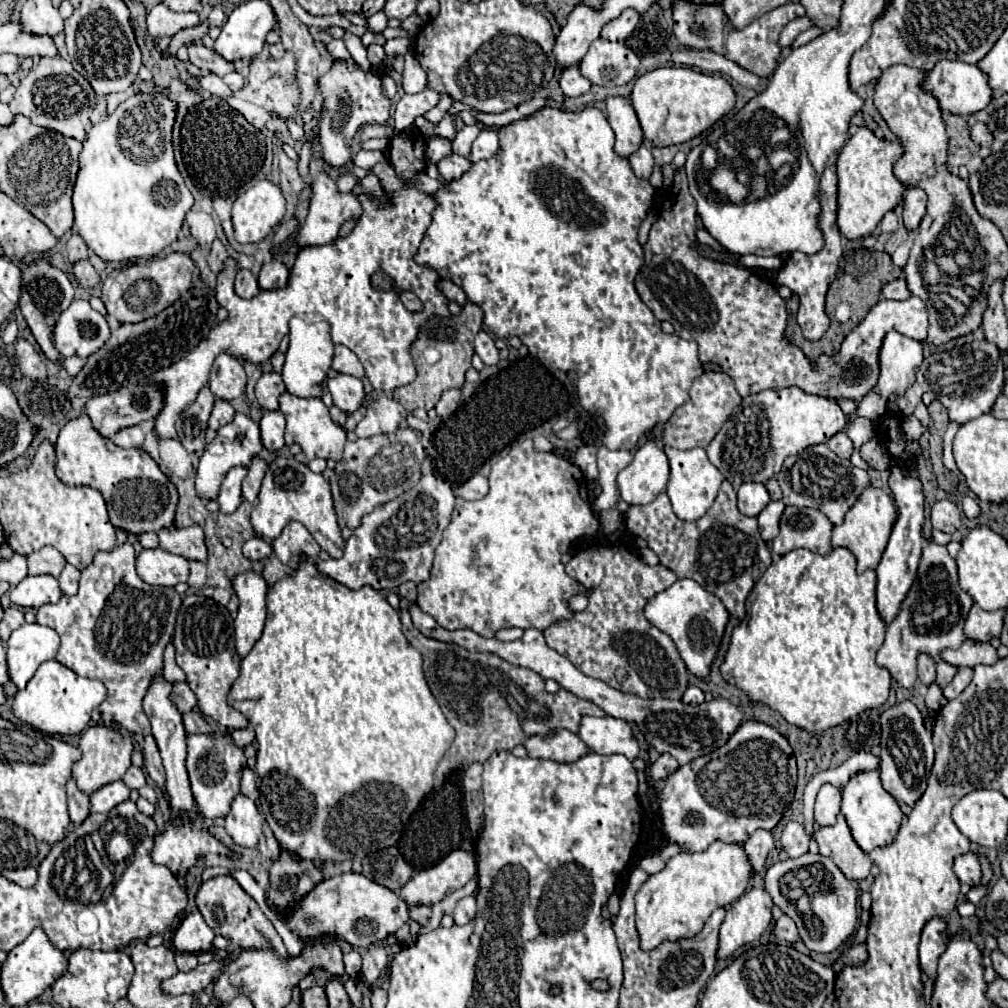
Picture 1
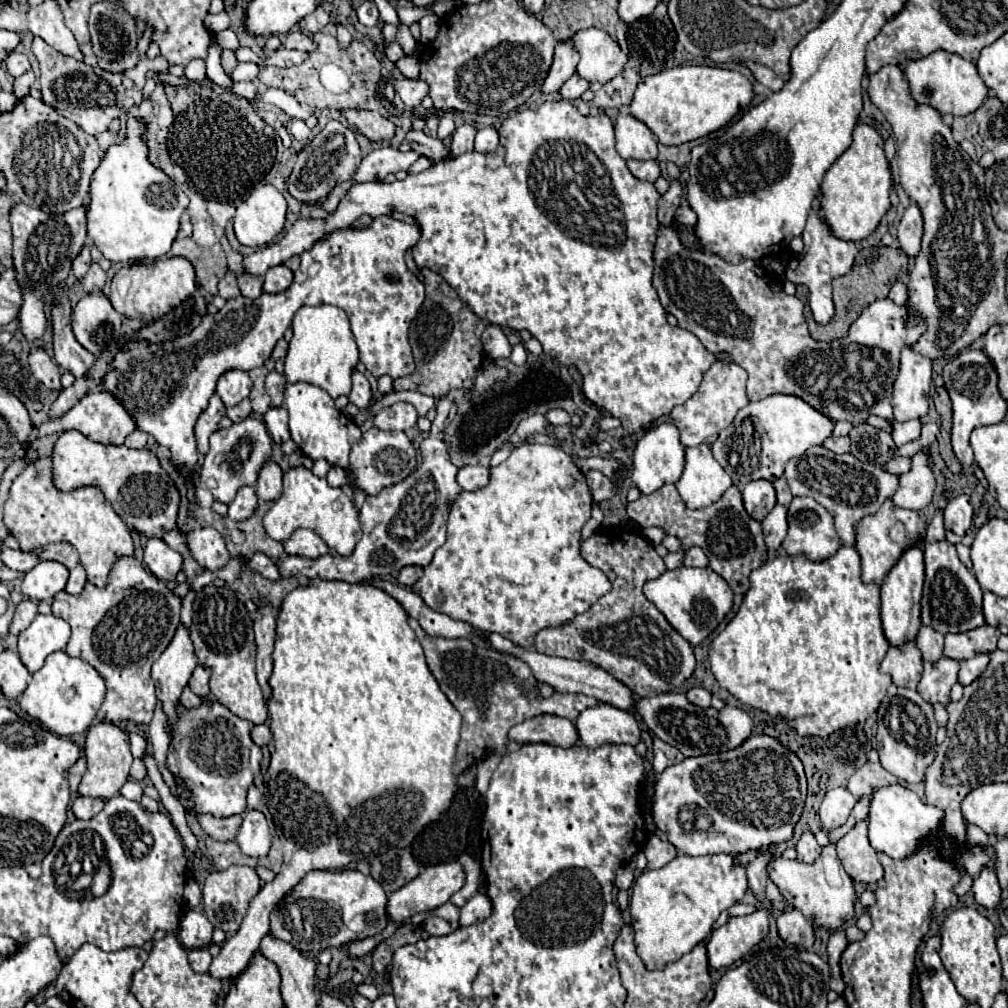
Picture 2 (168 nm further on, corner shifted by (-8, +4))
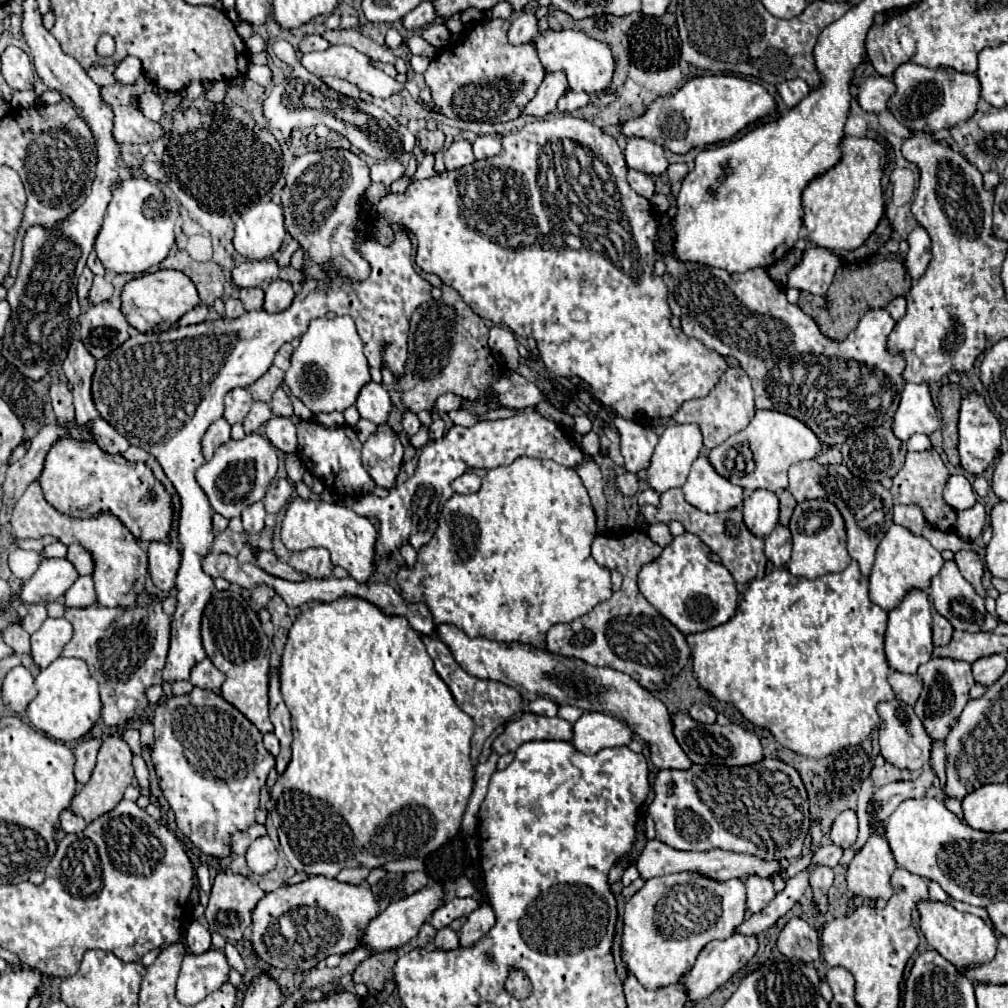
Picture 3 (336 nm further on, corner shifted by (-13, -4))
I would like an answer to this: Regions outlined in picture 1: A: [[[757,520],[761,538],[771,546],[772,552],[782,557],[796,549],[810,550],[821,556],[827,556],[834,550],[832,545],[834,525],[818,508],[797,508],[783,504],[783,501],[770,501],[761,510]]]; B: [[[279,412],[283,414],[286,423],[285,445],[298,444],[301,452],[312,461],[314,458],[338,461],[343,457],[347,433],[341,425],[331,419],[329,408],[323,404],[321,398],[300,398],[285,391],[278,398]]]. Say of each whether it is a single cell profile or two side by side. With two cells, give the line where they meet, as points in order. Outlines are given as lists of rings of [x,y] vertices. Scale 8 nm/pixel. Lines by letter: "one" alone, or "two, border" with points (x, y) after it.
A: two, border (785, 504), (779, 519), (778, 533), (770, 544)
B: one

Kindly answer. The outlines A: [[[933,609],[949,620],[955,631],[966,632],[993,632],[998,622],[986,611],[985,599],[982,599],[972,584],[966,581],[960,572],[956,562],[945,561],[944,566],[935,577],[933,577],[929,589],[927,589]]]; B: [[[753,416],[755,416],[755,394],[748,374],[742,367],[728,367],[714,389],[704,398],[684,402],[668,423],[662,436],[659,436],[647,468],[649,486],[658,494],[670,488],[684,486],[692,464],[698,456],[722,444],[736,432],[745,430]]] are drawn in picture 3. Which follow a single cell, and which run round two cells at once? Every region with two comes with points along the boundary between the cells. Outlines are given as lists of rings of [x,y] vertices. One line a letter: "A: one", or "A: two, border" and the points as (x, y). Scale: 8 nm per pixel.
A: one
B: two, border (671, 421), (694, 423), (699, 428), (705, 451)

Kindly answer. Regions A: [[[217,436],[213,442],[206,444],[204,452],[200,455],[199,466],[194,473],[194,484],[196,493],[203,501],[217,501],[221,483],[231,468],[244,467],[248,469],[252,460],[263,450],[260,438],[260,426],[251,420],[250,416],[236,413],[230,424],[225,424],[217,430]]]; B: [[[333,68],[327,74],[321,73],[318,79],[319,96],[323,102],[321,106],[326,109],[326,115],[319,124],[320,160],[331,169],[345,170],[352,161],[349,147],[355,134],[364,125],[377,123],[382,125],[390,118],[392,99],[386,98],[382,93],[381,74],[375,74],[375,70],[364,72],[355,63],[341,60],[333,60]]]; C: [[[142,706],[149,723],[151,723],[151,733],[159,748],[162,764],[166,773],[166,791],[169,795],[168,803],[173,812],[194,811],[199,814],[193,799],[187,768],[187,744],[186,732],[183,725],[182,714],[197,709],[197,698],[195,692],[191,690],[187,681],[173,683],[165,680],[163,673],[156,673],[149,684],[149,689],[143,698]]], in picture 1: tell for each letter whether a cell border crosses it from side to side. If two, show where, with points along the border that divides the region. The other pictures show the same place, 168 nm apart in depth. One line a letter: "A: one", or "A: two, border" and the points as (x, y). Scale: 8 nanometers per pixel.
A: one
B: one
C: two, border (174, 683), (170, 697), (181, 715)

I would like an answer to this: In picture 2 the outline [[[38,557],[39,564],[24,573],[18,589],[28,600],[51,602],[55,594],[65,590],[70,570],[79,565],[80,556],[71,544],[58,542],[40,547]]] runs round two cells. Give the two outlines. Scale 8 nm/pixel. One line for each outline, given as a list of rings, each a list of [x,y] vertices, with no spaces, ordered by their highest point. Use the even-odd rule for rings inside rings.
[[[67,542],[50,543],[40,547],[38,557],[40,561],[59,562],[67,570],[72,570],[72,568],[75,568],[80,563],[80,556],[76,548],[71,546],[71,544],[67,544]]]
[[[39,561],[30,572],[24,573],[18,589],[28,600],[51,602],[55,594],[65,590],[69,575],[70,570],[59,562]]]

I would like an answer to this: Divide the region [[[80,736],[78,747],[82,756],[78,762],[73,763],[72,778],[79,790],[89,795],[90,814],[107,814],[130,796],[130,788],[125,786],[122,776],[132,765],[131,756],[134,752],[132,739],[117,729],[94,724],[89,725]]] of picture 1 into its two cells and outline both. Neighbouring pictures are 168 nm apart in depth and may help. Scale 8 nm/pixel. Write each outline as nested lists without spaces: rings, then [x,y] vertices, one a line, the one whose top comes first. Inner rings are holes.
[[[94,724],[89,725],[80,736],[78,747],[82,756],[72,766],[72,778],[79,790],[90,795],[111,782],[121,780],[126,770],[132,765],[131,756],[134,752],[134,745],[131,737],[121,734],[120,731],[113,730],[109,726]]]
[[[116,780],[89,795],[90,814],[107,814],[111,809],[125,802],[130,796],[130,788],[123,780]]]

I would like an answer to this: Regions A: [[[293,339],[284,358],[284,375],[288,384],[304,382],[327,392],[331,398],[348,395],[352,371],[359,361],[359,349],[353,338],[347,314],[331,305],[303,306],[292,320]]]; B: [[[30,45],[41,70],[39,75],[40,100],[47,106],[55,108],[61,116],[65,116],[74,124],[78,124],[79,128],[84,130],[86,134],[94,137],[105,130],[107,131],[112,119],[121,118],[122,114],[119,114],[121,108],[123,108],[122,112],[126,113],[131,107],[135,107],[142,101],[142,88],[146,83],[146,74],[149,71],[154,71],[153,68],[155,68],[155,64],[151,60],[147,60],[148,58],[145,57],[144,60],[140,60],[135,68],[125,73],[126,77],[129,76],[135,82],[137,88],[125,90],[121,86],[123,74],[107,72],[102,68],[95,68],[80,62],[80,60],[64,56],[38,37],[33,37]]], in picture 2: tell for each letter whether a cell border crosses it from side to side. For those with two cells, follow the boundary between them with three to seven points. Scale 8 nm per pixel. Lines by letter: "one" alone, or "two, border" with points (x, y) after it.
A: one
B: one

